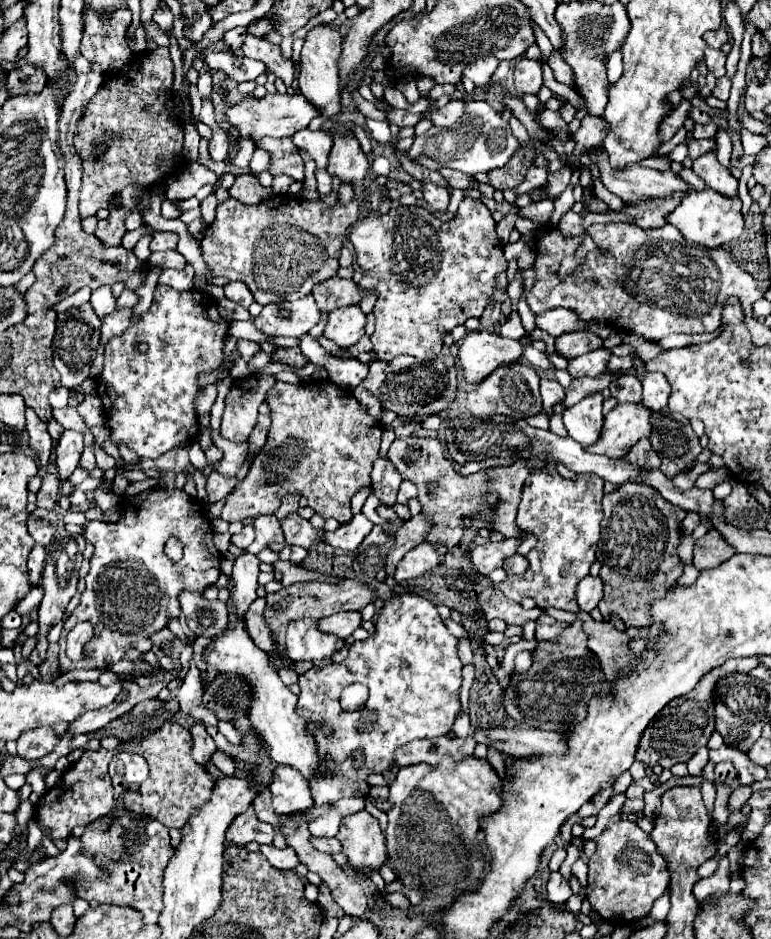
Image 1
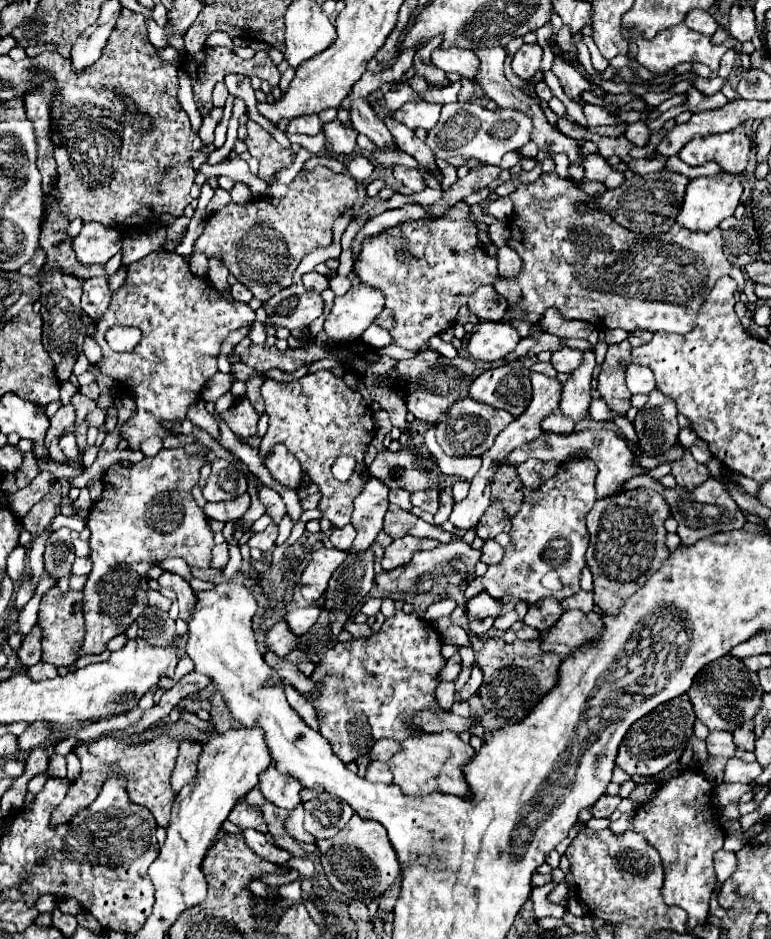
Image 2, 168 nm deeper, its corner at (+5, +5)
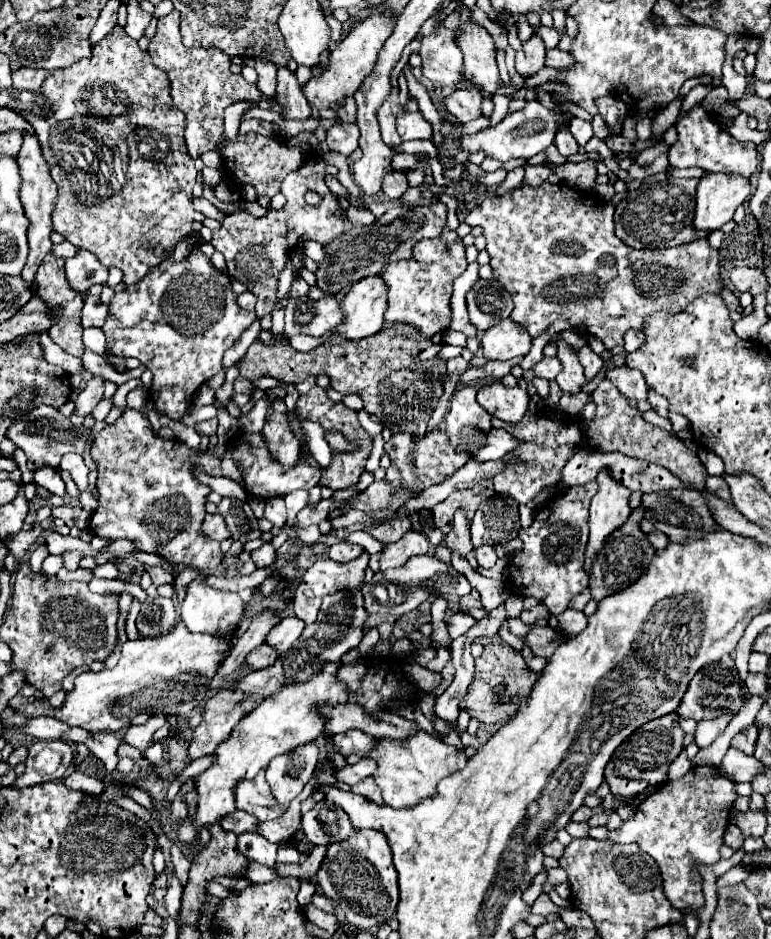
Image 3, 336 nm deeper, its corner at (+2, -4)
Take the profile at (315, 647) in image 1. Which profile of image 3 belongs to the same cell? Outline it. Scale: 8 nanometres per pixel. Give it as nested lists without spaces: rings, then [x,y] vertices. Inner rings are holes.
[[[263,643],[263,645],[259,645],[257,649],[253,649],[253,651],[245,657],[245,665],[247,665],[249,669],[265,669],[265,667],[273,665],[277,657],[279,657],[279,653],[277,653],[273,647],[269,647],[269,645]]]

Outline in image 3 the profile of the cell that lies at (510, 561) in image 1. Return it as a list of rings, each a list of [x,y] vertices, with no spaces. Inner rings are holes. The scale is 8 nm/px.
[[[491,545],[477,547],[477,549],[475,549],[475,557],[477,557],[479,567],[485,567],[485,569],[493,567],[493,565],[495,565],[495,561],[497,561],[497,555],[495,555],[495,551],[493,551],[493,547],[491,547]]]

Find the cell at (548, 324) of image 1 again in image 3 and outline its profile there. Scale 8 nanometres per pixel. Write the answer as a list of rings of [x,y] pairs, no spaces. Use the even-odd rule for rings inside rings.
[[[587,345],[579,351],[579,361],[581,361],[581,365],[583,365],[585,373],[587,373],[587,381],[591,381],[599,373],[599,369],[603,367],[601,357],[597,353],[593,353]]]

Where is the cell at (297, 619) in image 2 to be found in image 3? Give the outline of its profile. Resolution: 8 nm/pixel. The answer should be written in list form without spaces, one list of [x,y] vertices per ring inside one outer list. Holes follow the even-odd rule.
[[[285,617],[281,619],[279,625],[275,625],[269,635],[265,637],[265,643],[275,647],[277,653],[285,653],[293,641],[297,641],[301,637],[301,631],[303,631],[305,623],[297,617]]]

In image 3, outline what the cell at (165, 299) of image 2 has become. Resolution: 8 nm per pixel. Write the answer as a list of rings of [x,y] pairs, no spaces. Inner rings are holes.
[[[193,247],[193,251],[183,261],[175,263],[173,259],[167,259],[139,283],[129,285],[121,293],[115,293],[113,301],[109,303],[103,333],[107,335],[107,347],[113,355],[135,357],[153,371],[153,385],[149,395],[155,403],[155,409],[171,419],[181,419],[191,407],[195,391],[221,371],[225,349],[229,349],[253,321],[255,311],[247,311],[237,305],[237,295],[231,289],[231,277],[215,269],[199,247]]]

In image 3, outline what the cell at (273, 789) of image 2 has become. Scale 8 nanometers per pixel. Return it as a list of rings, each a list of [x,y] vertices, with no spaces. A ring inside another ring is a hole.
[[[317,741],[299,745],[299,749],[291,751],[291,755],[275,757],[265,773],[273,797],[281,805],[289,805],[303,791],[305,783],[311,779],[317,761],[319,761]]]

